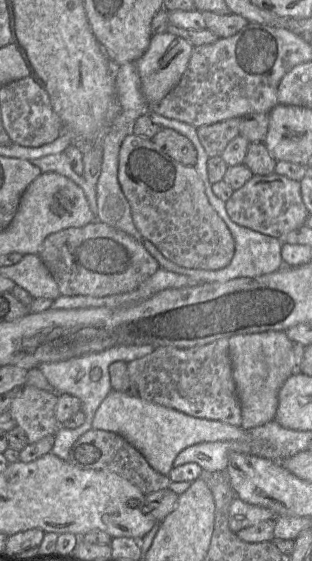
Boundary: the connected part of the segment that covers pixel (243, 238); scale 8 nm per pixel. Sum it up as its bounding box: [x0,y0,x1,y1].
[141,113,284,283]

